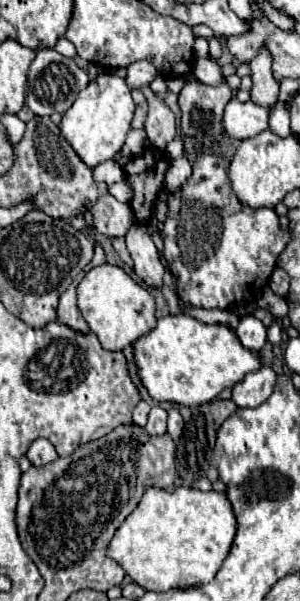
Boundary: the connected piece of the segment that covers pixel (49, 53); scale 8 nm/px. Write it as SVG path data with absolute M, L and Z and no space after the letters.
M39 49L37 57L31 61L29 79L27 79L27 107L35 115L53 115L53 113L65 113L73 101L77 99L79 91L85 89L89 83L87 73L77 67L77 63L69 57L63 57L55 49Z

